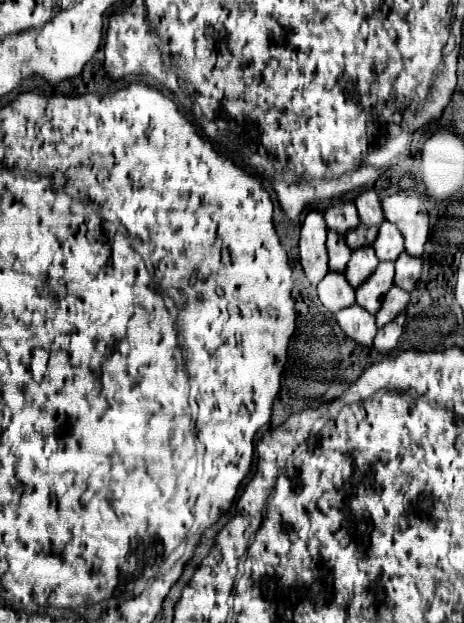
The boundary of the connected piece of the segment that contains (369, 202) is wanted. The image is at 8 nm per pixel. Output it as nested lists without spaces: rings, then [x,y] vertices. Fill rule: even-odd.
[[[364,191],[362,195],[356,197],[356,207],[358,207],[358,215],[362,225],[366,227],[380,227],[384,221],[384,211],[380,205],[380,199],[374,191]]]

